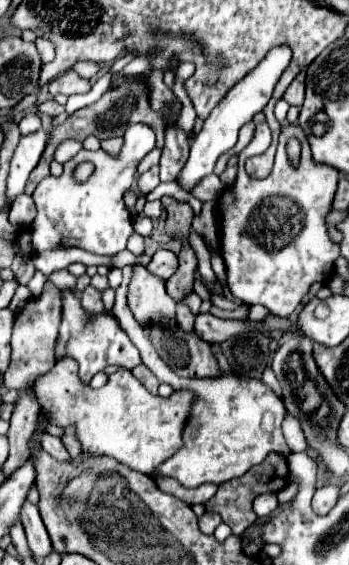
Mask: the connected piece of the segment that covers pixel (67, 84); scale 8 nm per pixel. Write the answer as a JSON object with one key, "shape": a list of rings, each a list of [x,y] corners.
{"shape":[[[73,69],[59,75],[57,79],[53,79],[49,83],[49,91],[51,95],[57,95],[57,93],[63,93],[63,95],[75,95],[75,93],[87,93],[91,89],[91,81],[89,79],[83,79],[79,77]]]}

